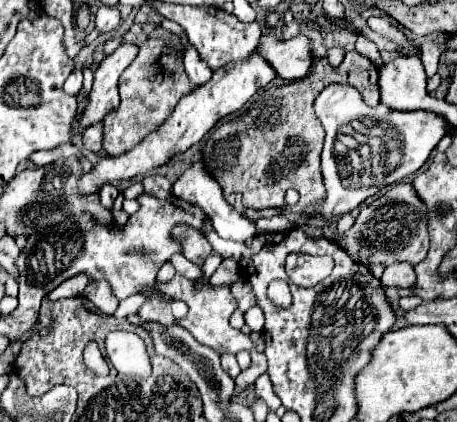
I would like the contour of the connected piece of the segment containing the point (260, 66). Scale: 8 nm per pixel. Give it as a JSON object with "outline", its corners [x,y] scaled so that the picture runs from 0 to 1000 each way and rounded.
{"outline":[[[556,121],[547,130],[543,145],[525,145],[503,154],[495,168],[477,164],[468,168],[464,187],[442,201],[429,206],[416,225],[398,230],[381,258],[381,268],[333,315],[324,315],[324,325],[315,325],[298,348],[289,348],[284,358],[254,367],[254,372],[228,372],[219,377],[206,400],[197,400],[175,429],[171,429],[171,457],[175,462],[201,462],[210,453],[219,453],[232,434],[263,434],[263,429],[289,429],[298,419],[315,419],[324,405],[363,391],[376,372],[385,372],[403,358],[411,358],[425,339],[433,339],[486,277],[516,268],[569,206],[586,201],[595,187],[604,182],[604,173],[595,173],[595,159],[565,130],[565,121]]]}

